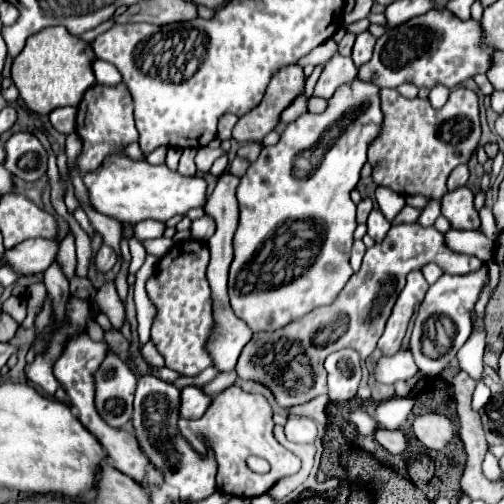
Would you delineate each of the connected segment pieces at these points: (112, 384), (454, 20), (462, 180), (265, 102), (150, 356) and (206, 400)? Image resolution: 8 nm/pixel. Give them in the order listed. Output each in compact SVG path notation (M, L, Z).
M108 349L98 373L94 373L94 405L110 427L122 427L132 417L136 377L114 349Z
M432 9L394 29L386 29L376 43L372 59L358 69L358 79L374 81L380 89L396 89L402 83L414 83L416 87L434 87L436 83L442 83L452 89L464 79L488 71L492 49L482 47L480 41L482 31L478 21L462 21L446 9Z
M458 165L450 177L448 177L448 191L454 191L458 187L464 187L468 183L468 177L470 177L470 171L466 165Z
M290 65L280 69L272 77L260 105L238 119L232 137L238 143L262 141L278 125L280 113L292 103L292 99L302 91L302 87L304 87L302 67Z
M148 341L148 343L144 345L144 349L142 349L142 357L144 357L152 367L164 366L164 358L160 355L160 351L156 349L156 345L154 345L152 341Z
M184 387L182 401L180 401L180 417L184 419L198 419L210 407L212 397L202 391L202 387Z

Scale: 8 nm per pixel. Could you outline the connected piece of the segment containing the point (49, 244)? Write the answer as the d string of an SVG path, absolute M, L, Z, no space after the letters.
M28 239L6 251L6 259L18 273L36 275L46 271L60 249L60 239Z

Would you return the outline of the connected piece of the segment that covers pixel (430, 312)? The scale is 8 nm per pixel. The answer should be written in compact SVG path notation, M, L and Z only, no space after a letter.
M482 263L480 269L468 275L442 275L434 285L430 285L420 313L416 317L412 337L410 337L410 351L414 355L414 361L418 369L426 377L434 377L440 373L440 369L456 357L458 349L464 345L472 331L472 311L478 303L478 297L484 289L484 283L488 281L488 265Z

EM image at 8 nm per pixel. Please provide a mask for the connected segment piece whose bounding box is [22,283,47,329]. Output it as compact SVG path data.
M35 283L28 287L28 311L26 319L22 323L25 329L31 328L34 325L34 319L42 309L46 293L47 291L43 283Z

